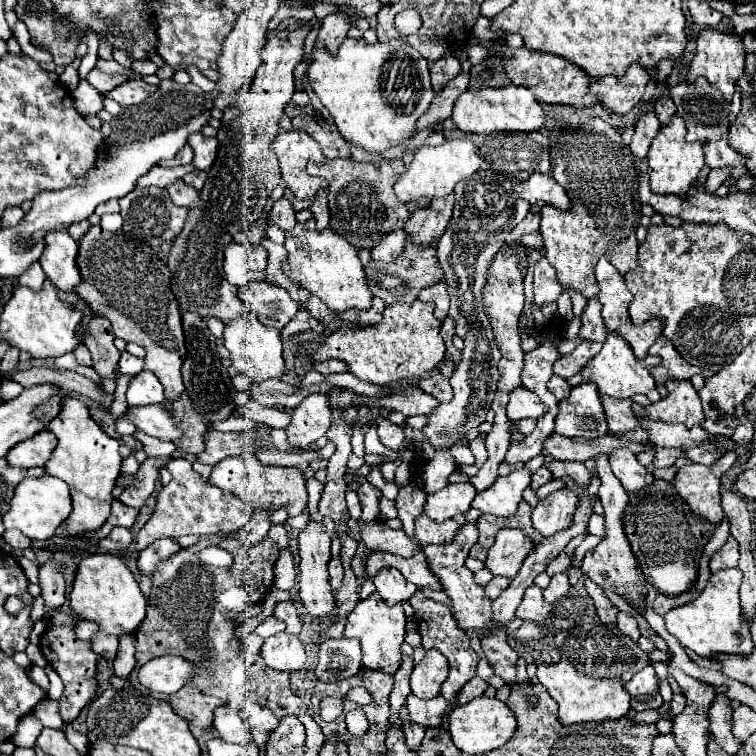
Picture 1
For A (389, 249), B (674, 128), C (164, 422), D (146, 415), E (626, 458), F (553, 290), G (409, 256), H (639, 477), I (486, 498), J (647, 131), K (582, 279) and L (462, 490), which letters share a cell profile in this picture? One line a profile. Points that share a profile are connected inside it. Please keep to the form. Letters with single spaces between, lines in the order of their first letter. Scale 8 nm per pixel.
A
B
C D
E H
F
G
I
J
K
L

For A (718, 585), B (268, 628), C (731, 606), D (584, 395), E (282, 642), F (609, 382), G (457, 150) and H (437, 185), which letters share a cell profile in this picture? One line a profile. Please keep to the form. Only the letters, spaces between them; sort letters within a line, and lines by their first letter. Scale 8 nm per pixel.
A C
B
D
E
F
G H

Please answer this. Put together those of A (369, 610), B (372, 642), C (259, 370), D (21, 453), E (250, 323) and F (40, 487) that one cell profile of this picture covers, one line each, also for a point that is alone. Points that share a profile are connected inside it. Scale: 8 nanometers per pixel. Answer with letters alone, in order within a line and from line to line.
A B
C E
D
F

